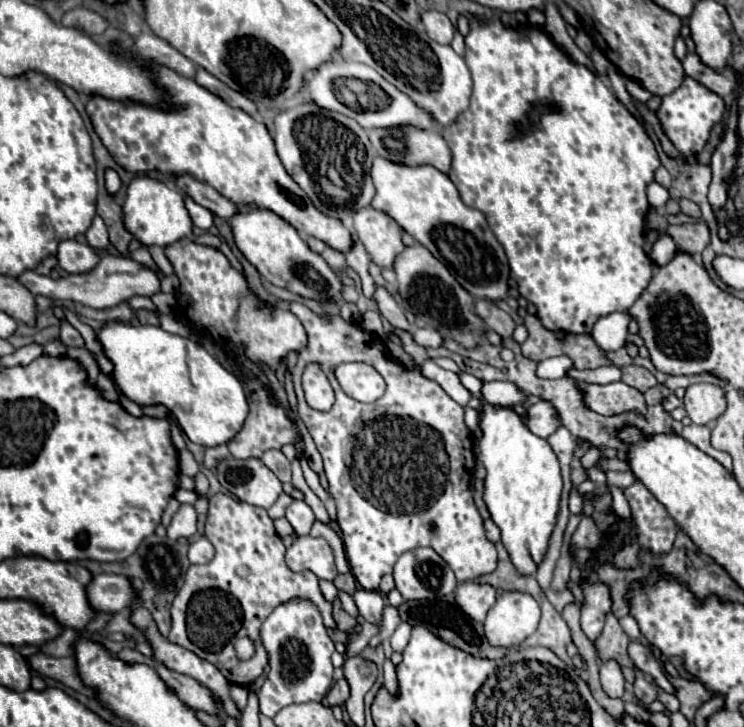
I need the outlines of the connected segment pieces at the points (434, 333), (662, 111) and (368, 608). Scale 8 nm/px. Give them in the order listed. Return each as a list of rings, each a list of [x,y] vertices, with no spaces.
[[[417,329],[413,333],[413,339],[423,347],[441,347],[443,335],[437,329]]]
[[[685,75],[683,83],[673,93],[663,97],[663,101],[655,113],[657,113],[657,119],[659,119],[665,135],[675,145],[675,149],[683,157],[689,157],[689,155],[697,155],[707,145],[713,125],[719,123],[725,115],[725,101],[721,95],[713,93],[705,85],[701,85],[695,79]]]
[[[355,589],[355,593],[351,595],[359,615],[365,617],[369,623],[379,623],[381,625],[381,617],[383,617],[383,597],[377,591],[367,591],[367,589]]]

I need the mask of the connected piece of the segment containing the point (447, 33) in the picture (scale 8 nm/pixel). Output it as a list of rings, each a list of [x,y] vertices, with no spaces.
[[[427,9],[427,11],[421,11],[419,13],[419,19],[427,31],[427,35],[437,41],[437,43],[451,43],[453,39],[453,23],[449,21],[447,15],[435,11],[435,9]]]

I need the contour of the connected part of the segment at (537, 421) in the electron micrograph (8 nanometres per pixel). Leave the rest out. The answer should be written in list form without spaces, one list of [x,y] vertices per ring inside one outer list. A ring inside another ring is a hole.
[[[539,401],[527,409],[527,427],[537,437],[547,439],[549,435],[553,435],[559,429],[559,425],[561,425],[561,417],[559,417],[557,409],[553,407],[553,403]]]

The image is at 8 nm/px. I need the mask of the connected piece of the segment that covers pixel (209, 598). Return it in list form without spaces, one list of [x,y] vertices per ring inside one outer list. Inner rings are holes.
[[[221,493],[211,497],[205,537],[213,543],[215,557],[205,565],[189,567],[185,585],[171,605],[173,621],[167,639],[215,665],[229,683],[247,687],[263,673],[267,657],[261,649],[257,629],[277,605],[293,597],[309,597],[321,609],[325,627],[335,627],[331,603],[323,599],[317,575],[311,571],[291,571],[287,567],[285,545],[263,507]],[[241,637],[249,637],[255,643],[255,655],[249,661],[241,661],[235,653],[235,641]]]

